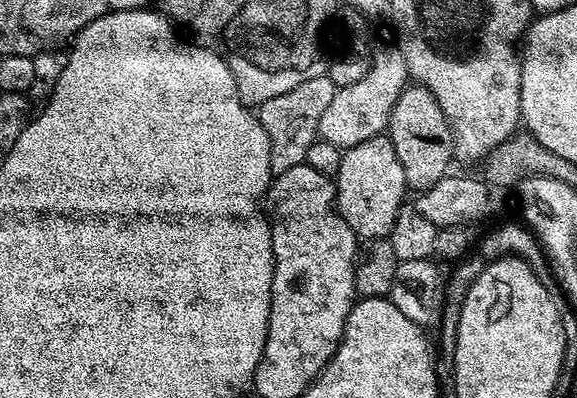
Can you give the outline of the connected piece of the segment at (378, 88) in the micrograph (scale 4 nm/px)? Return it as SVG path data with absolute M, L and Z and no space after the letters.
M402 55L392 61L392 69L384 69L384 61L388 57L380 57L380 69L376 69L376 77L363 77L358 83L343 86L330 99L330 107L322 111L322 119L318 123L319 140L334 143L342 151L354 147L358 143L366 143L366 139L381 136L387 130L388 120L394 111L394 103L398 103L398 95L409 84L410 78L406 63L400 65Z

